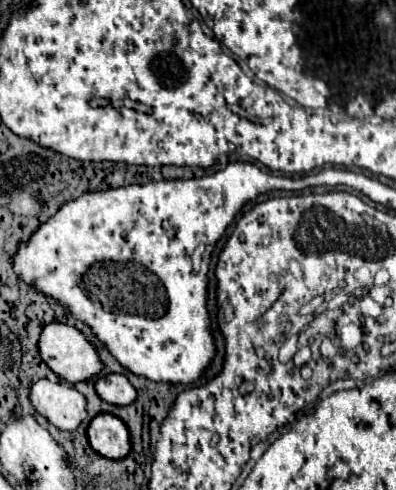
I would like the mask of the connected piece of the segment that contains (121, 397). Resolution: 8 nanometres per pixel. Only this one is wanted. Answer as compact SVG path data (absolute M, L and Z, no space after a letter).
M118 373L98 377L94 383L94 389L100 395L100 399L112 405L130 405L136 399L136 391L132 383Z

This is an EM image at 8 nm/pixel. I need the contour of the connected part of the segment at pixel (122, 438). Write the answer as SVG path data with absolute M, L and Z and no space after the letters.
M98 413L90 421L86 435L92 449L108 459L122 459L130 451L130 437L126 425L110 413Z

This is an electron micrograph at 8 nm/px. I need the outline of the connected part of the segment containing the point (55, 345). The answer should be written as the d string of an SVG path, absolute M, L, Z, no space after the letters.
M48 323L48 325L44 325L44 329L40 333L40 339L38 339L38 351L40 351L40 359L58 377L66 379L72 385L78 383L78 381L92 379L102 369L102 363L98 359L98 353L94 349L94 345L90 345L76 327L70 327L70 325L64 325L64 323Z

